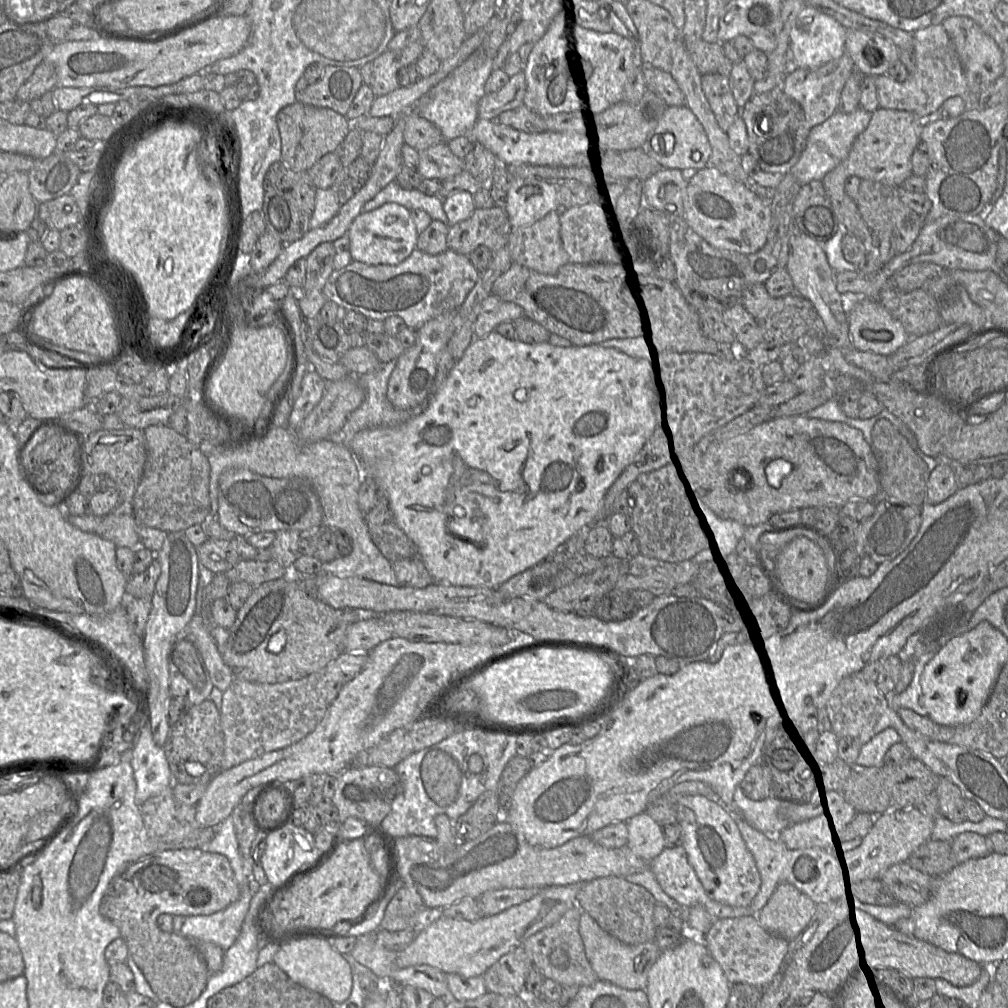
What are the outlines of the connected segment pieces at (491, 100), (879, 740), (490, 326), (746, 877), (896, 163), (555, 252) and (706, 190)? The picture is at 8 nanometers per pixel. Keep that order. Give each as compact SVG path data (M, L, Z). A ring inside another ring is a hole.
M519 72L499 91L485 94L478 102L478 119L496 120L500 114L523 105L526 87L524 73Z
M892 726L886 727L869 742L862 745L854 766L882 767L886 764L889 749L902 741L899 732Z
M495 295L488 296L474 324L474 337L482 338L502 322L514 322L525 317L523 309L515 303L504 301Z
M701 795L681 797L676 803L676 810L677 822L683 831L683 847L688 862L706 895L724 905L749 905L758 892L760 876L732 813L722 802L714 802Z
M879 107L872 113L868 127L855 139L848 157L822 180L839 223L846 227L848 233L860 239L867 249L873 249L872 230L863 220L856 201L846 193L846 180L850 176L857 176L861 180L901 186L912 174L911 156L920 141L923 122L911 112Z
M560 210L549 212L533 225L512 228L507 246L513 263L542 274L555 274L570 262L560 236Z
M713 166L697 170L684 194L684 215L688 225L718 249L751 254L766 244L772 226L771 208L744 184Z

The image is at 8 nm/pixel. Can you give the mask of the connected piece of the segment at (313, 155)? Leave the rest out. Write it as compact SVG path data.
M295 102L276 115L281 138L281 161L293 171L307 171L321 157L334 152L345 139L353 123L329 108Z

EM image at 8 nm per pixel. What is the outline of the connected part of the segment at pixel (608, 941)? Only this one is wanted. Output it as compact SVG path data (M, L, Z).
M586 912L581 913L579 933L586 957L598 980L607 981L628 990L645 990L648 973L662 952L654 941L635 946L624 944L605 932Z

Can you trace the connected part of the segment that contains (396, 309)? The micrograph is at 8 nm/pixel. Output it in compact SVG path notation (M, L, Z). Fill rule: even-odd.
M418 249L403 262L397 265L368 265L358 261L352 261L346 267L335 270L327 279L322 293L327 301L332 301L346 311L355 311L363 314L367 319L384 321L391 316L397 316L404 320L406 326L417 330L427 321L456 311L464 302L467 294L474 287L480 272L473 266L468 256L447 249L439 255L429 255Z

